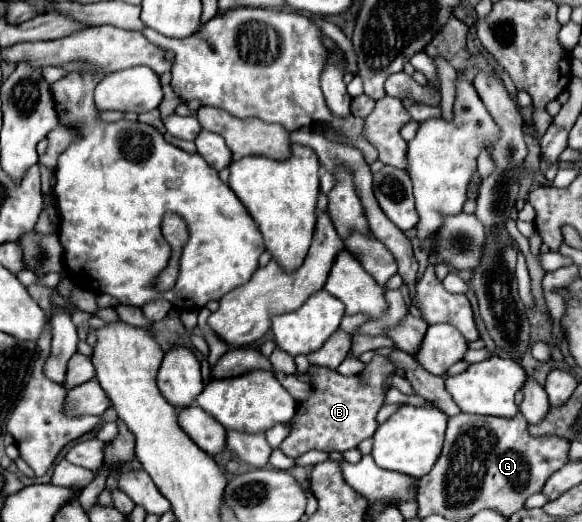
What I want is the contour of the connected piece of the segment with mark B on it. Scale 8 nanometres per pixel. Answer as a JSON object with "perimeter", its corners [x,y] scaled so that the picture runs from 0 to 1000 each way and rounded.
{"perimeter":[[[646,678],[629,705],[612,720],[588,720],[567,705],[533,701],[529,720],[536,732],[536,747],[529,766],[505,793],[505,805],[495,812],[498,831],[481,851],[485,866],[498,877],[512,877],[533,862],[553,866],[591,866],[612,858],[622,843],[639,839],[649,820],[646,793],[660,774],[667,751],[667,724],[677,716],[680,701],[667,682]]]}

